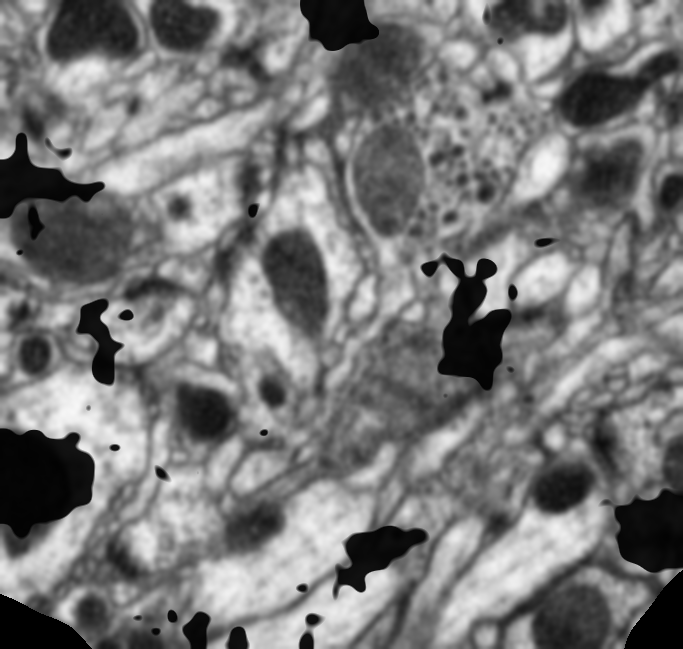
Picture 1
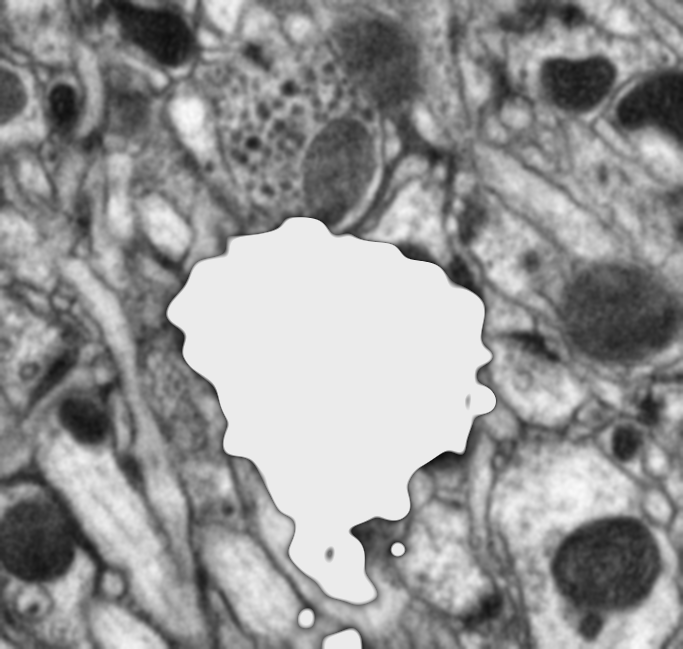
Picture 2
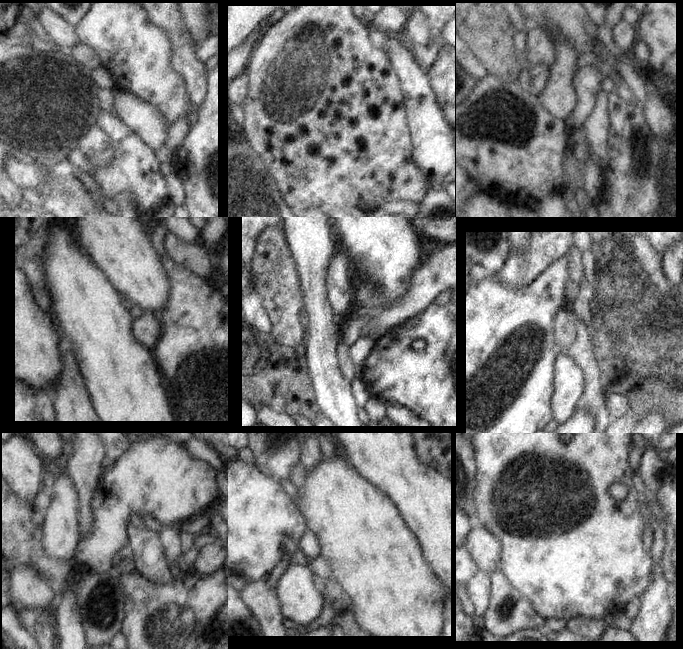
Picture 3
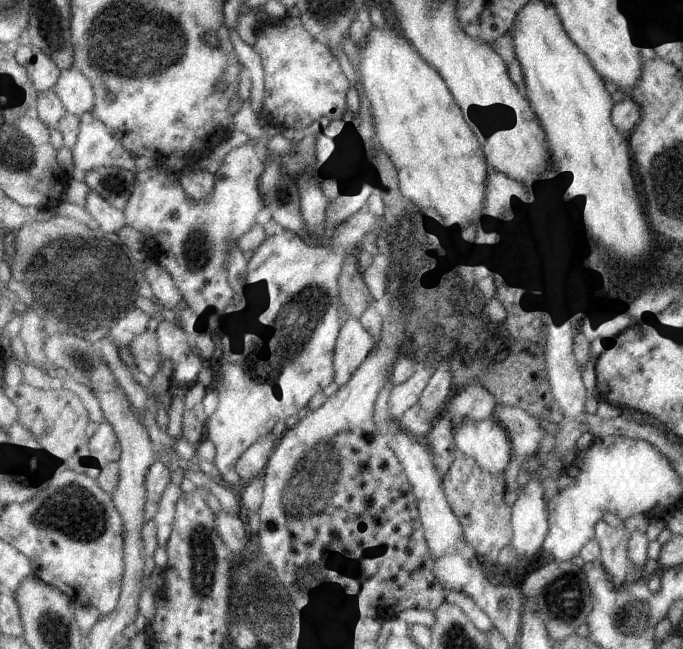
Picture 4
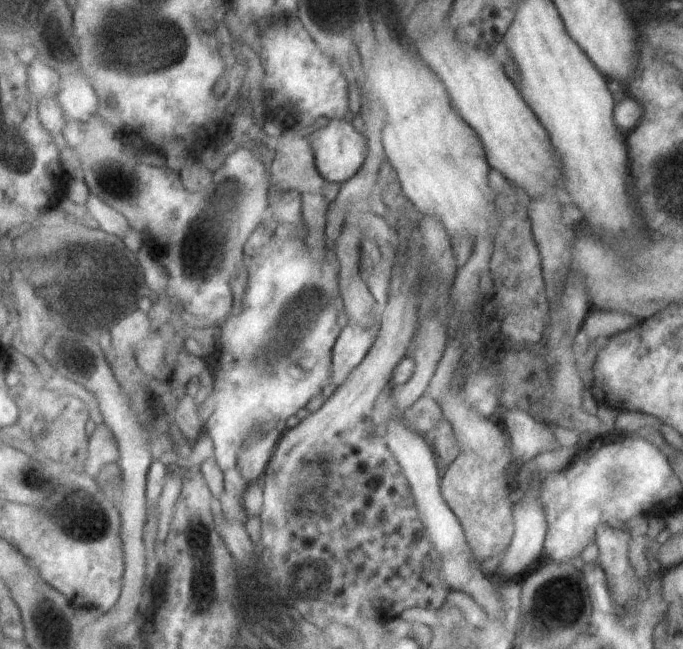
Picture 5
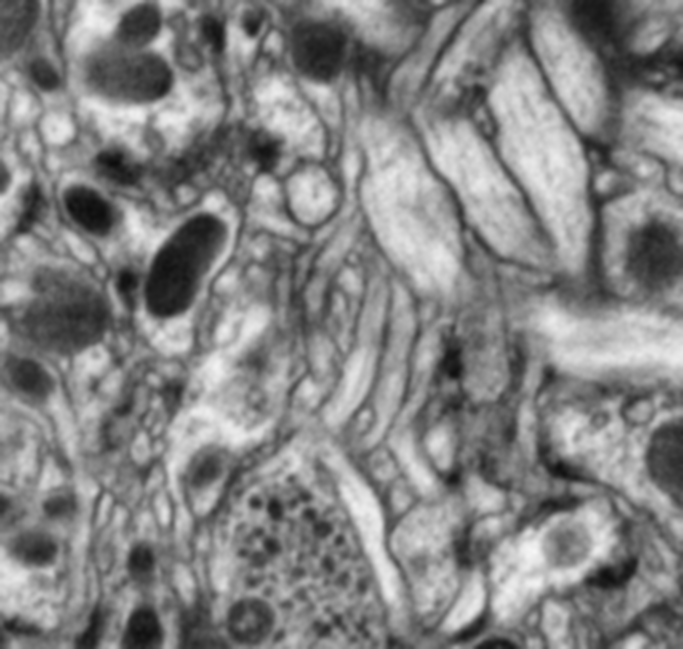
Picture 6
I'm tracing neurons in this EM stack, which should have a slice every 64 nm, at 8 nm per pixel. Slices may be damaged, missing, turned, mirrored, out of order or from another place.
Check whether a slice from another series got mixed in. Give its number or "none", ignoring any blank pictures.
none

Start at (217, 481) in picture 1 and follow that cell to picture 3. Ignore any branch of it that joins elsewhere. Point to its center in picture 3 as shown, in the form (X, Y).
(264, 601)

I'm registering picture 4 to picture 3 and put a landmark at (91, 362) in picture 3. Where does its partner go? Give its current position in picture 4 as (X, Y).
(566, 147)

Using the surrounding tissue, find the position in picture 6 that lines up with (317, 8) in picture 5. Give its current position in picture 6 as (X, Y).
(303, 52)

